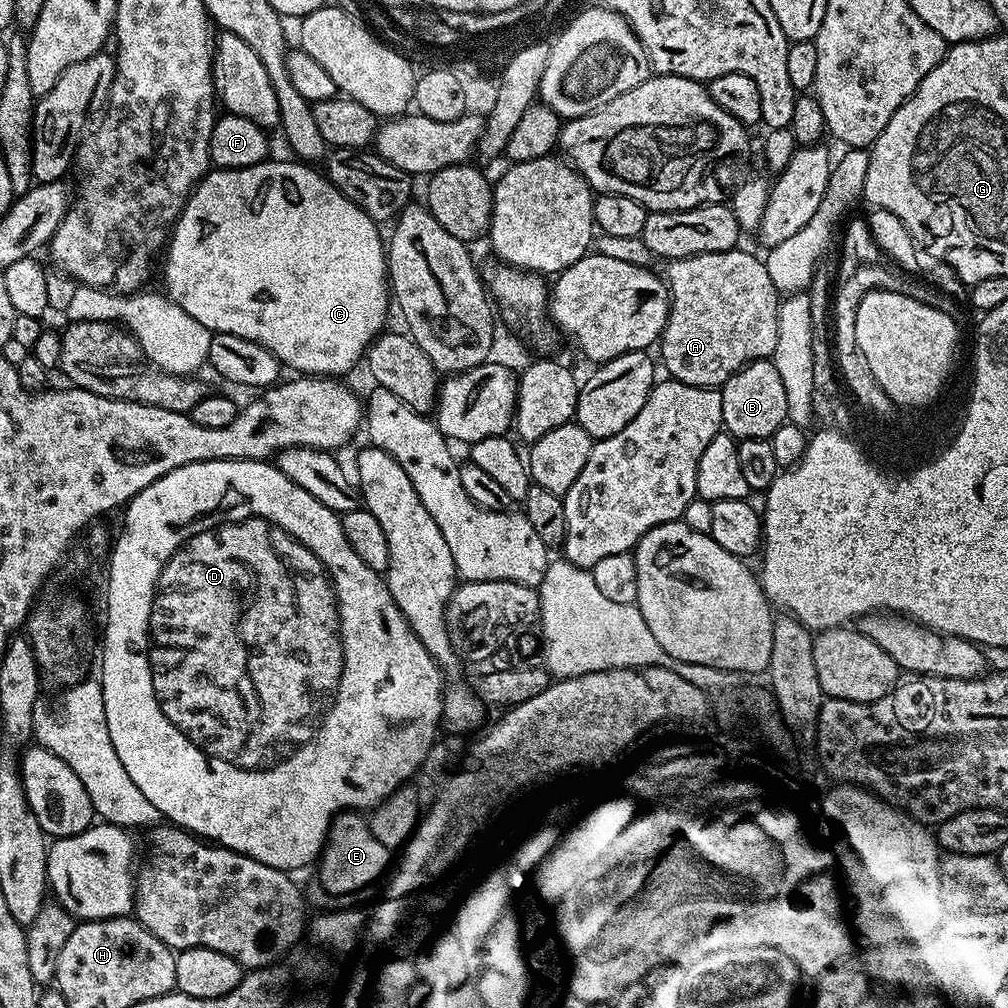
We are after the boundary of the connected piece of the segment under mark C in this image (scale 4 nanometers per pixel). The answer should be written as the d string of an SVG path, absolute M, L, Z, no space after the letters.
M269 158L263 164L245 168L216 168L209 171L193 188L170 233L166 255L162 260L165 284L163 287L166 289L166 295L178 302L178 306L182 306L182 310L190 314L190 318L198 318L198 322L202 322L202 326L206 326L209 333L225 332L238 334L238 338L250 338L250 342L258 342L266 346L266 350L273 352L280 359L281 365L288 367L289 364L294 370L293 373L333 377L344 374L340 372L350 371L358 362L360 364L368 346L385 331L388 304L390 308L386 240L385 237L380 237L380 232L376 229L379 228L377 221L371 220L362 209L354 206L354 202L350 202L346 194L342 194L329 182L323 171L315 172L312 169L315 167L307 163L288 160Z

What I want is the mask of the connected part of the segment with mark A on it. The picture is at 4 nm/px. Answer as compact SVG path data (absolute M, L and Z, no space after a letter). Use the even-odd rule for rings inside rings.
M739 247L725 252L694 254L681 260L669 260L663 279L668 286L670 303L668 321L658 341L659 363L669 377L690 386L719 389L732 375L752 360L769 359L778 346L778 312L781 293L776 291L774 282L766 270L763 259L758 255L740 252Z

